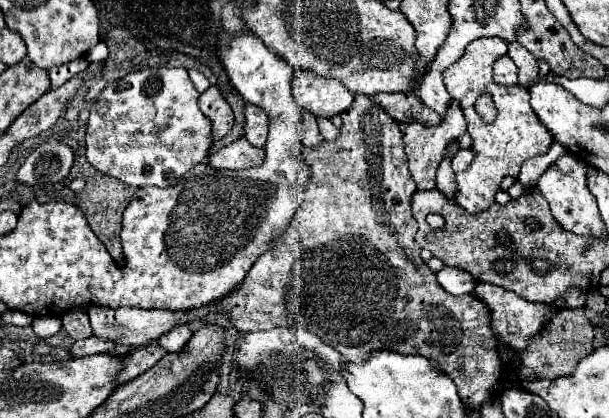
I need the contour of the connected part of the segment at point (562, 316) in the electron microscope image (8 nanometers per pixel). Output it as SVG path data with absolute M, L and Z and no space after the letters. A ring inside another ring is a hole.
M557 308L551 316L549 316L549 326L545 326L545 330L541 330L541 334L537 334L537 338L529 340L529 346L521 352L521 364L525 368L531 368L535 372L537 378L559 378L559 376L567 376L569 372L573 372L577 368L577 362L585 356L589 356L593 352L591 340L593 340L593 326L591 322L585 318L583 308L579 310L571 310L571 308Z

